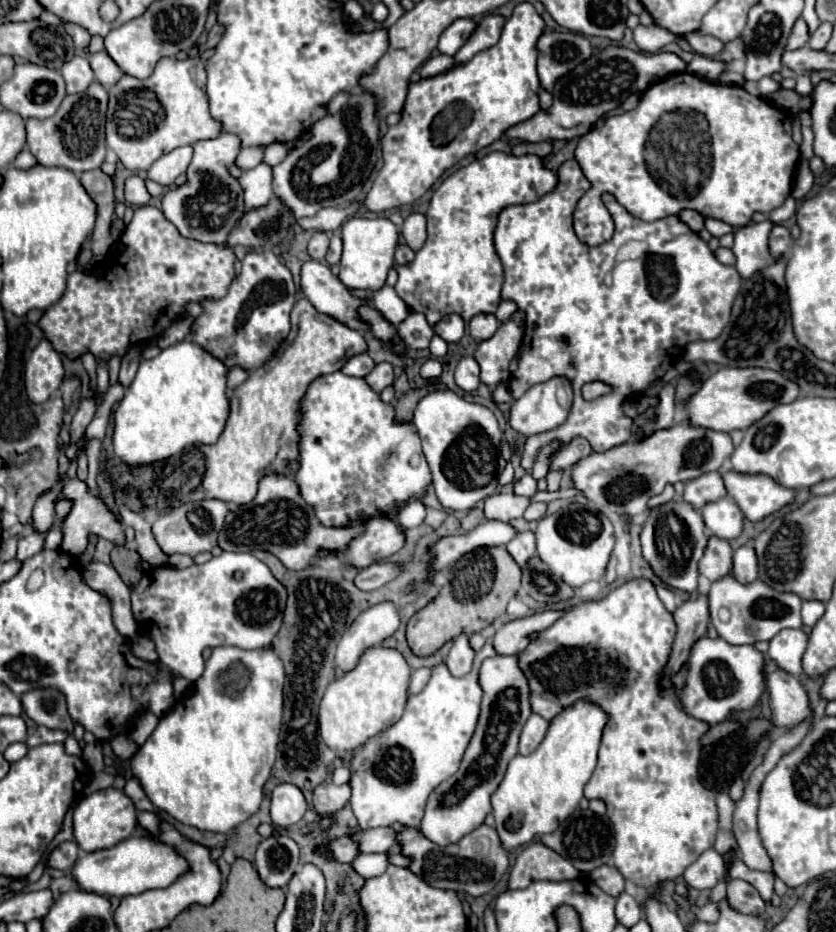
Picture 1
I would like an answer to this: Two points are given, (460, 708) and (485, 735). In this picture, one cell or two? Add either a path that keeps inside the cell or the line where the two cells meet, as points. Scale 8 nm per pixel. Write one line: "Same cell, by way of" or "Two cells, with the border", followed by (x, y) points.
Two cells, with the border (431, 794), (444, 780), (454, 775), (460, 767), (466, 748), (474, 735), (481, 712), (483, 692), (478, 684), (479, 669), (484, 660), (496, 655)

